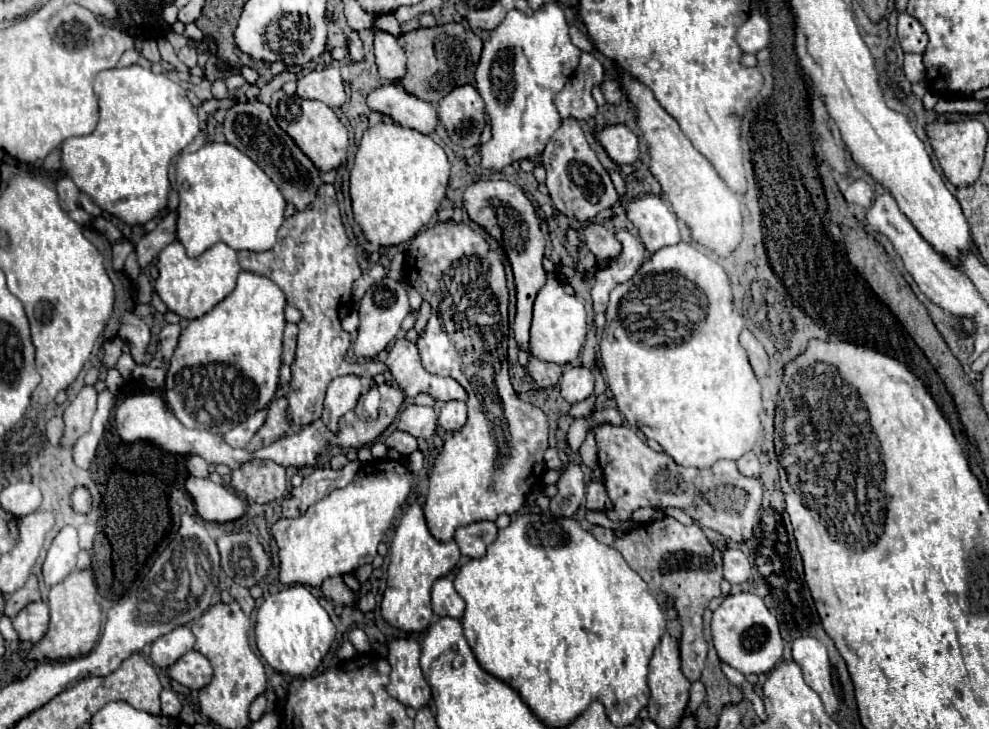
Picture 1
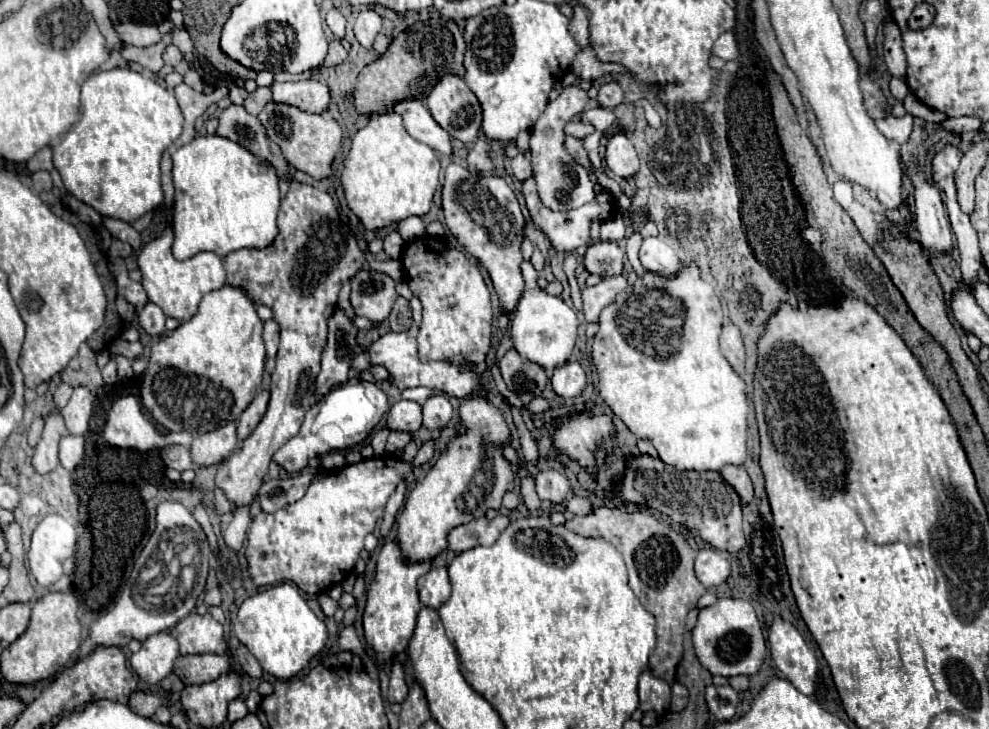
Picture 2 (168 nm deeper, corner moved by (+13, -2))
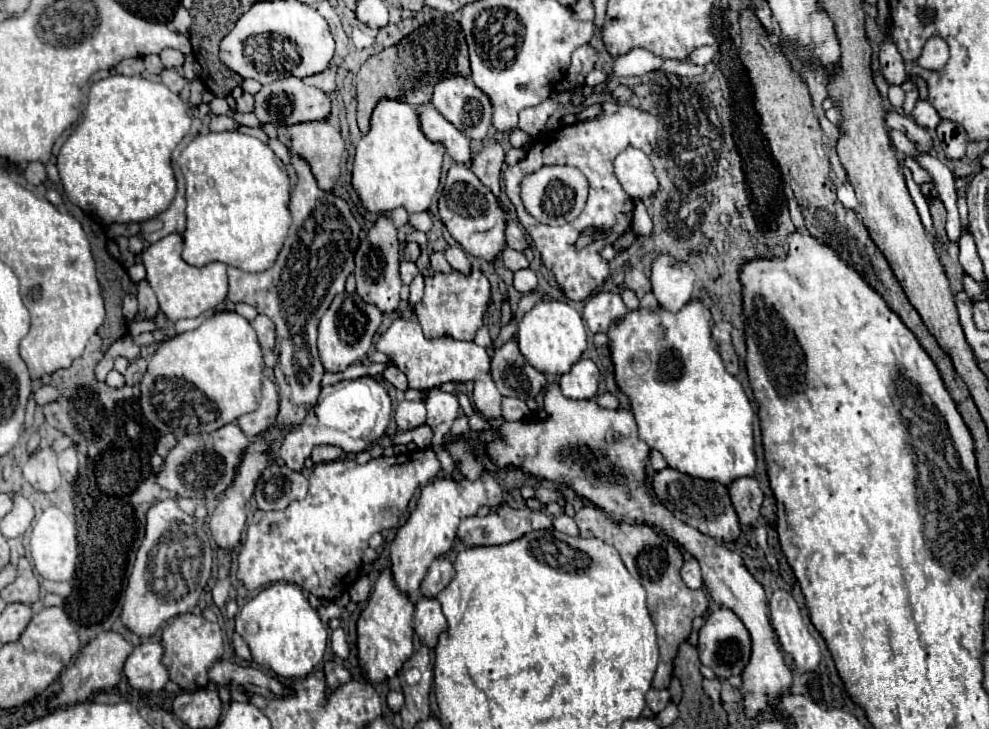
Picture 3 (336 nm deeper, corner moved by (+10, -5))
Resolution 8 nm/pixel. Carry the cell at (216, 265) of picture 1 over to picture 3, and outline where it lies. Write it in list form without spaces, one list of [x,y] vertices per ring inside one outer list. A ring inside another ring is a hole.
[[[170,234],[156,244],[148,246],[142,254],[142,264],[146,266],[148,272],[148,282],[152,290],[156,292],[160,310],[170,318],[170,320],[180,320],[180,318],[196,318],[204,314],[206,310],[218,306],[220,302],[226,300],[228,294],[228,274],[226,274],[226,264],[212,262],[208,266],[196,268],[190,266],[182,260],[182,236],[180,234]]]

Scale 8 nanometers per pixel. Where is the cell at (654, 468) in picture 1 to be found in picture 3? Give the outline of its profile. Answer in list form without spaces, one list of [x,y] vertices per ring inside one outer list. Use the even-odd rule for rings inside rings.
[[[662,470],[658,474],[654,474],[652,480],[652,488],[654,494],[658,496],[658,500],[682,522],[698,528],[702,534],[708,534],[716,540],[722,542],[734,542],[740,534],[740,524],[738,524],[738,516],[734,512],[734,506],[730,502],[728,496],[728,488],[718,484],[718,482],[706,482],[706,480],[696,480],[688,474],[682,474],[678,470]]]

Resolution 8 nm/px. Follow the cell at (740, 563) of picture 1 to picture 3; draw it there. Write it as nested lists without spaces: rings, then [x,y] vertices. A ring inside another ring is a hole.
[[[690,556],[684,560],[682,570],[680,570],[680,576],[682,576],[684,584],[686,584],[688,588],[692,588],[692,590],[704,586],[704,580],[702,580],[702,574],[700,574],[700,566],[698,566],[698,562],[696,562],[694,558],[690,558]]]

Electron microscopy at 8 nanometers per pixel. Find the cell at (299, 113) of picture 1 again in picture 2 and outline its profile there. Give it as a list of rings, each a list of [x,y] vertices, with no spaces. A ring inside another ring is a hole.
[[[269,101],[259,113],[259,121],[267,129],[267,135],[281,147],[291,167],[311,175],[313,179],[325,179],[331,175],[331,163],[341,147],[341,127],[335,119],[325,119],[323,115],[301,111],[285,103]]]

